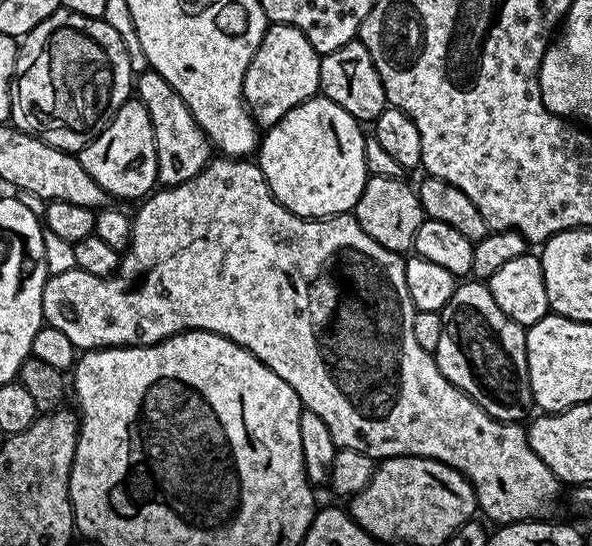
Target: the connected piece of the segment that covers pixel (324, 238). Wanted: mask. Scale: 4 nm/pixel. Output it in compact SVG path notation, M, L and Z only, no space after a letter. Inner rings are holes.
M250 158L211 159L206 168L196 174L196 178L188 178L188 182L171 188L159 187L153 194L145 197L137 208L138 213L133 213L130 226L130 243L113 276L88 274L74 267L72 270L64 270L64 274L56 274L47 279L42 295L42 319L49 327L64 330L75 350L145 346L159 344L161 340L167 340L178 332L215 332L236 342L260 362L267 364L273 372L280 374L280 378L284 378L284 382L288 382L288 386L296 390L303 409L319 415L324 426L328 426L328 434L332 434L339 449L356 450L371 458L423 456L452 466L474 488L478 508L487 516L485 519L495 520L495 525L498 526L517 524L520 520L532 520L547 515L546 511L553 506L554 499L558 496L560 482L554 477L552 470L548 470L548 466L540 462L540 454L532 450L526 437L526 428L521 423L506 424L492 418L471 396L464 394L455 384L448 382L448 378L444 378L438 368L438 361L431 353L420 350L416 334L412 330L412 318L416 309L408 294L408 282L404 278L406 260L399 253L380 246L376 238L368 238L353 214L307 218L289 212L274 197L264 174Z

